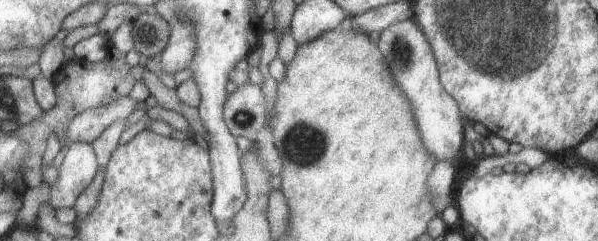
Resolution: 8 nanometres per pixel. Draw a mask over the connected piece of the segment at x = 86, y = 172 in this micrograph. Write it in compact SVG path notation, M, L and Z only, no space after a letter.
M76 141L68 147L58 168L60 177L51 183L48 203L55 209L74 207L82 191L92 183L98 170L98 160L92 144Z

